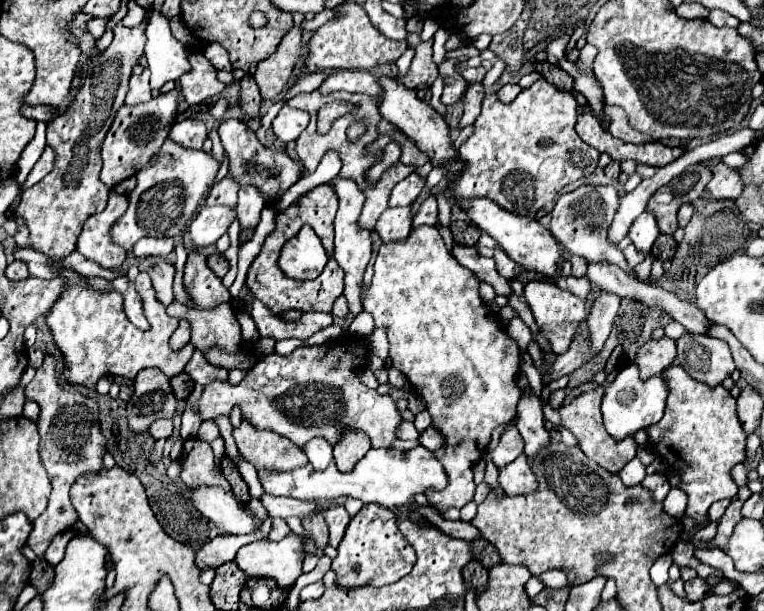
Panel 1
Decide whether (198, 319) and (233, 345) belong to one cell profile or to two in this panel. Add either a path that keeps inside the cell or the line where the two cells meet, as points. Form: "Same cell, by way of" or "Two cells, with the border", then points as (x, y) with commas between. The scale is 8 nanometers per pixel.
Same cell, by way of (221, 322)

